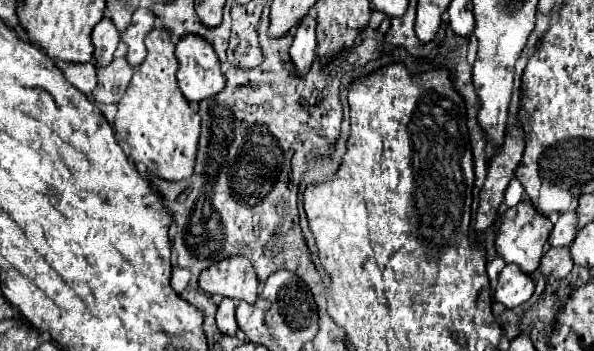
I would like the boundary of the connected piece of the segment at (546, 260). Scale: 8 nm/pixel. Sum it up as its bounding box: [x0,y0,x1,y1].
[540,248,574,280]

